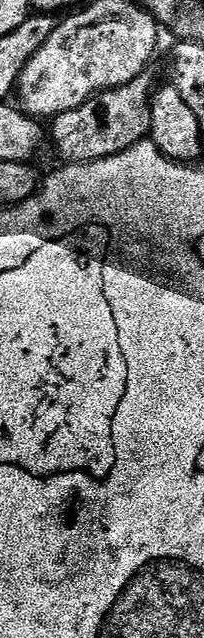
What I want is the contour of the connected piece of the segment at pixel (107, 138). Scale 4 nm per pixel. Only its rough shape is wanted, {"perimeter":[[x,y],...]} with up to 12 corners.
{"perimeter":[[150,76],[51,120],[65,164],[114,157],[149,138]]}

